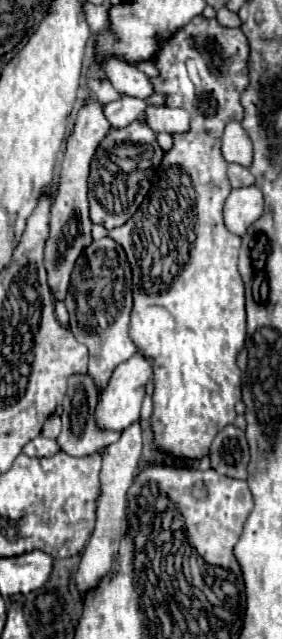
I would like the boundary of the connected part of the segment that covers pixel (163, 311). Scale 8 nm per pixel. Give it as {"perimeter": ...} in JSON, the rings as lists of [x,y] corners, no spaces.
{"perimeter":[[[195,16],[183,30],[179,30],[177,36],[167,40],[155,60],[155,66],[159,68],[159,76],[151,78],[155,84],[155,92],[167,94],[165,104],[167,106],[177,106],[183,108],[191,114],[191,130],[185,134],[173,134],[173,148],[165,152],[163,162],[161,162],[161,174],[163,180],[157,180],[157,184],[151,186],[149,196],[143,200],[139,210],[119,228],[113,228],[109,236],[123,246],[127,260],[131,264],[133,272],[133,310],[131,310],[131,324],[129,324],[129,338],[133,340],[137,352],[145,356],[151,362],[153,368],[153,382],[155,382],[155,392],[153,392],[153,382],[147,384],[147,394],[153,394],[153,414],[151,414],[151,430],[153,430],[153,440],[155,446],[161,454],[169,458],[185,458],[185,460],[201,460],[203,456],[209,454],[209,446],[213,438],[227,426],[235,422],[235,404],[241,400],[241,370],[237,366],[237,356],[245,346],[245,334],[247,334],[247,322],[245,322],[245,286],[241,280],[241,274],[237,270],[237,258],[239,258],[239,248],[241,248],[241,238],[231,234],[225,224],[223,224],[223,204],[231,192],[229,178],[227,178],[227,162],[221,156],[221,136],[223,128],[231,120],[243,120],[243,106],[241,106],[241,92],[249,84],[247,76],[247,56],[249,56],[249,46],[247,38],[241,32],[241,28],[223,28],[217,24],[215,18],[203,18]]]}

